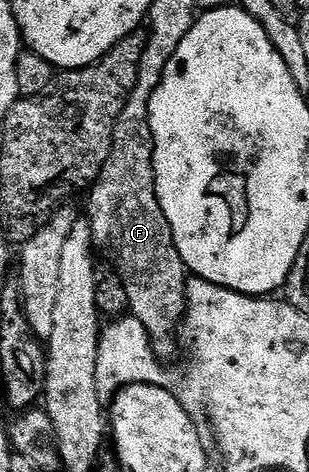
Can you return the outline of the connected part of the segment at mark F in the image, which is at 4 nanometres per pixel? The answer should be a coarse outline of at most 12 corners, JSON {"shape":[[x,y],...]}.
{"shape":[[147,67],[89,189],[90,239],[154,353],[186,315],[188,269],[154,185]]}

